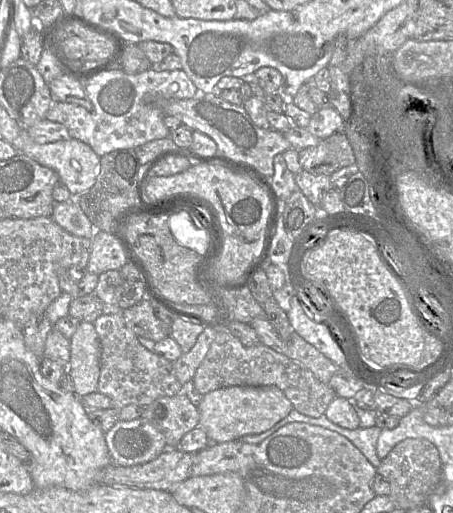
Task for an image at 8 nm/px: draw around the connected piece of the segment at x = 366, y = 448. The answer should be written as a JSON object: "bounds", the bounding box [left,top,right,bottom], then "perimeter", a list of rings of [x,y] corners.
{"bounds":[239,408,382,469],"perimeter":[[[294,408],[292,411],[278,423],[276,423],[269,430],[262,432],[260,434],[251,434],[239,438],[241,441],[257,444],[266,439],[268,436],[273,434],[275,431],[280,429],[286,424],[291,422],[303,422],[311,425],[321,426],[331,431],[334,431],[345,438],[347,438],[352,444],[354,444],[358,450],[367,458],[367,460],[374,466],[376,469],[379,467],[381,460],[377,455],[377,441],[381,434],[382,429],[377,426],[372,426],[368,428],[359,427],[357,429],[347,429],[343,428],[337,424],[331,422],[325,414],[320,417],[310,417],[304,414],[301,414]]]}

